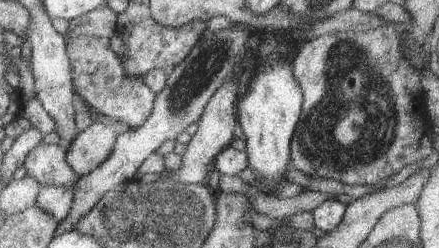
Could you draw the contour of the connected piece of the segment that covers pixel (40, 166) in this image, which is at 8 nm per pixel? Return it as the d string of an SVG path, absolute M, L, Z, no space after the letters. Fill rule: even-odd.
M59 142L42 143L26 158L27 176L38 179L45 186L75 188L81 176L68 164L67 149Z

